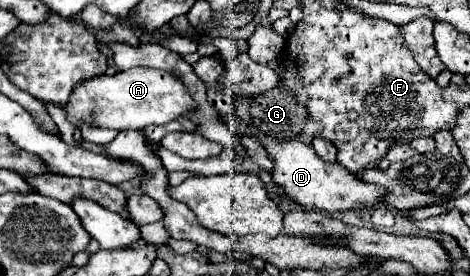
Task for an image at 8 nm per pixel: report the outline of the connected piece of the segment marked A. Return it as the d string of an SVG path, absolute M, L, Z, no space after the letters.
M130 68L114 76L94 76L86 84L76 86L64 110L74 126L80 120L86 120L100 128L142 130L150 124L176 120L192 108L196 108L196 102L190 96L188 86L184 86L184 82L180 82L174 74L154 68Z

